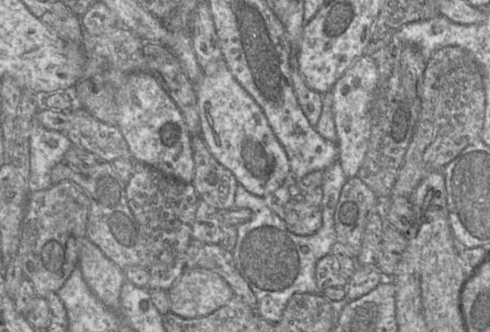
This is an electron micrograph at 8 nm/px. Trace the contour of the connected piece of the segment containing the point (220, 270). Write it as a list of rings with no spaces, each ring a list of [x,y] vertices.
[[[192,238],[185,252],[185,268],[203,268],[217,273],[228,283],[234,297],[239,297],[256,311],[257,298],[255,294],[236,269],[231,252],[226,250],[221,244],[203,243]]]

